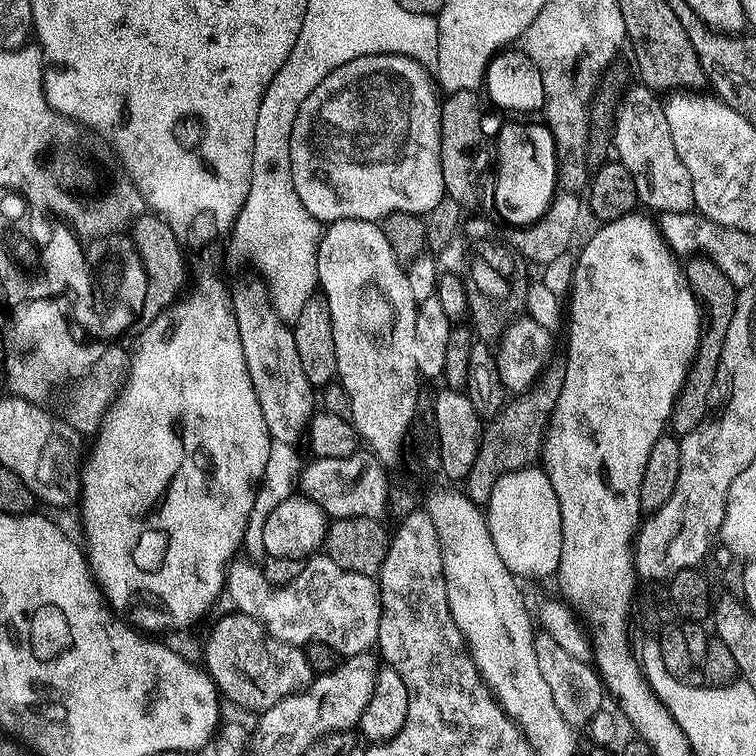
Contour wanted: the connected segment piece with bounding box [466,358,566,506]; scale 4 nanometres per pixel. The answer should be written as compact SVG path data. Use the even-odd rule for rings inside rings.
M549 359L528 391L515 393L500 411L483 425L478 458L474 458L474 466L470 466L470 474L466 481L466 494L477 504L487 505L490 490L494 490L494 482L498 482L502 474L510 474L519 468L535 465L541 459L544 434L548 431L548 419L551 418L554 406L558 402L558 394L562 394L562 382L566 382L564 360L556 359Z

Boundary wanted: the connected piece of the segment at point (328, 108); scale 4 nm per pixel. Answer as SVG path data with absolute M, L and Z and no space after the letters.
M387 52L338 66L302 102L290 130L290 174L302 206L321 222L383 221L395 212L427 214L446 195L440 161L440 106L429 69L409 56Z

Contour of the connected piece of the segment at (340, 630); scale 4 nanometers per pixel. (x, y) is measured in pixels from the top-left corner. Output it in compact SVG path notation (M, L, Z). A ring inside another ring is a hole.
M317 554L307 561L296 580L276 587L264 576L263 567L243 559L229 567L226 594L234 598L236 611L263 624L274 638L297 646L322 642L344 658L377 647L380 586L373 577L342 570L338 562Z

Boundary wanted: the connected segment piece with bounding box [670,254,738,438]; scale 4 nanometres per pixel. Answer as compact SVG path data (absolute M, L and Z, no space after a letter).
M702 254L691 257L683 265L682 271L690 290L706 309L706 323L700 333L700 345L696 350L696 356L692 359L691 366L688 367L688 373L672 407L670 428L680 438L690 434L690 430L694 430L700 425L710 411L708 402L710 390L716 382L716 371L720 365L722 346L726 342L726 330L730 330L730 318L734 318L738 295L738 289L732 285L730 278L726 278L726 274L722 274L722 270L718 270L718 266L714 266L714 262L707 260Z

